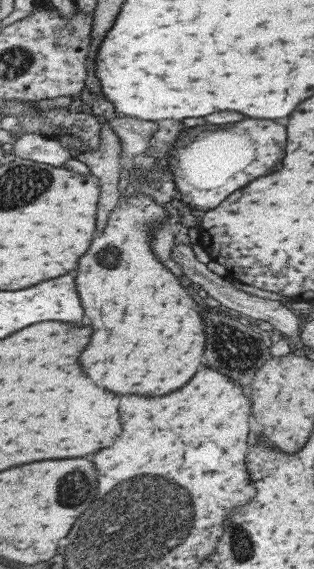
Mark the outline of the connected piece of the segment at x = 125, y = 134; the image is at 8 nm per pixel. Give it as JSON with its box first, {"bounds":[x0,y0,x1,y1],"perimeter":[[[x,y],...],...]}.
{"bounds":[95,115,159,193],"perimeter":[[[95,115],[97,121],[106,125],[109,129],[113,129],[123,144],[123,175],[120,182],[120,192],[124,193],[125,188],[129,186],[129,178],[131,178],[131,168],[133,167],[132,158],[135,155],[145,153],[151,148],[151,140],[155,136],[155,132],[159,130],[157,122],[149,122],[149,120],[141,120],[138,118],[111,118],[105,120],[102,116]]]}

